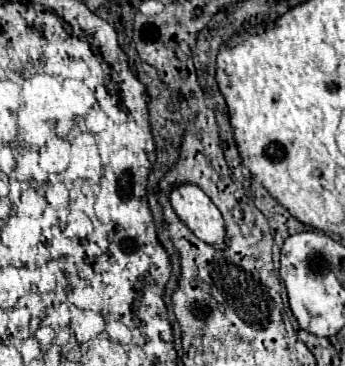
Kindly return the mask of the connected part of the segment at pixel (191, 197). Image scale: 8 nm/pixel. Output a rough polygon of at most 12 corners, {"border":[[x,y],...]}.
{"border":[[174,184],[172,210],[204,242],[222,246],[220,210],[196,184]]}

